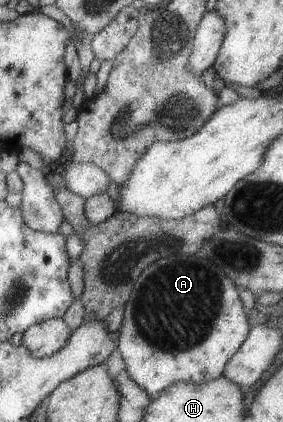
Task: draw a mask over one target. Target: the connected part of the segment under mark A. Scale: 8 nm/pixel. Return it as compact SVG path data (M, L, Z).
M169 254L144 268L132 286L119 328L119 352L123 355L131 380L146 390L152 399L170 384L206 383L221 376L227 361L245 342L251 327L248 322L249 312L243 307L237 290L236 284L213 262L201 260L196 254Z

